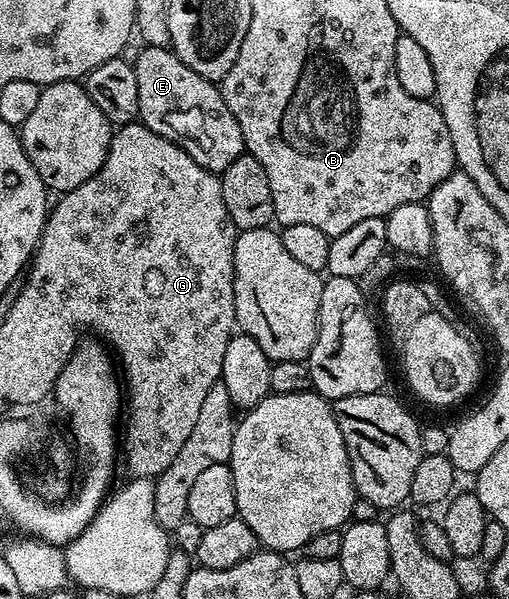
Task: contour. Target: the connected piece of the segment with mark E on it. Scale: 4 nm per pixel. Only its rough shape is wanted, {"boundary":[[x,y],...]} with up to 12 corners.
{"boundary":[[171,48],[134,57],[139,124],[223,173],[245,148],[219,88]]}

